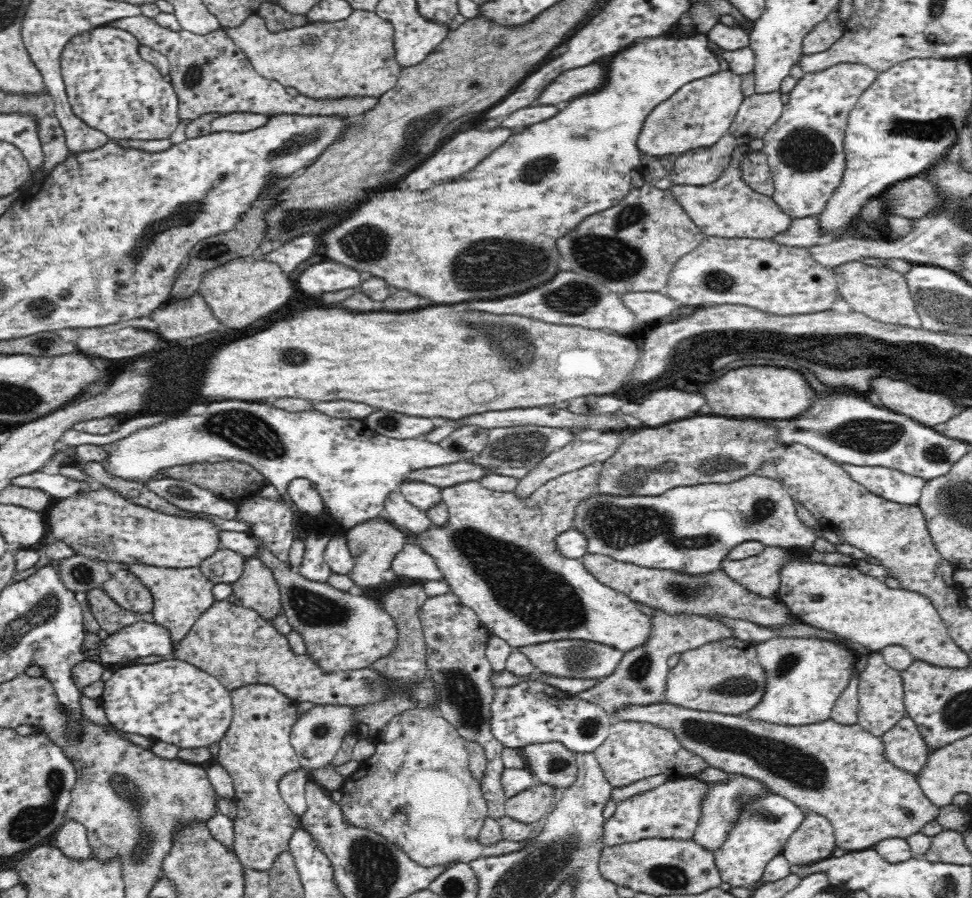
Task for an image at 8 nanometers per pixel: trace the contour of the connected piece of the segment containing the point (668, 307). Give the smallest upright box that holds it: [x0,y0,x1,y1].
[621,291,680,324]

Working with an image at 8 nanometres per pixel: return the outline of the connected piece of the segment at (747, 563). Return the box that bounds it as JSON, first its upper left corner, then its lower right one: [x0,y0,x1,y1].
[721,547,787,598]

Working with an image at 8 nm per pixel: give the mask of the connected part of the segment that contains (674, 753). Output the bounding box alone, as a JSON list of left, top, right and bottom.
[593,720,709,787]

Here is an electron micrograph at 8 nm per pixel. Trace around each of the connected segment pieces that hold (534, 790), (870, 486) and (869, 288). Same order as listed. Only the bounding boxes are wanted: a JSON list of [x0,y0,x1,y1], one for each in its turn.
[[505,783,553,822],[841,464,927,506],[833,261,922,328]]

